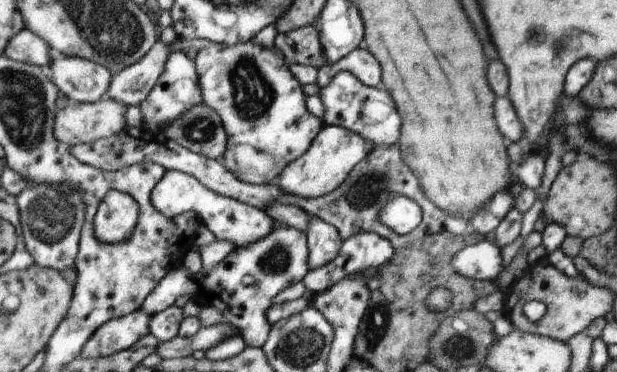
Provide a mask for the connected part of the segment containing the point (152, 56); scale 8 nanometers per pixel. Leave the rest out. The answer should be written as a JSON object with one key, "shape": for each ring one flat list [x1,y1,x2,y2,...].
{"shape":[[159,39,137,64,114,74,108,98,117,99,127,106,141,106,151,89,161,78,170,57,169,44]]}

